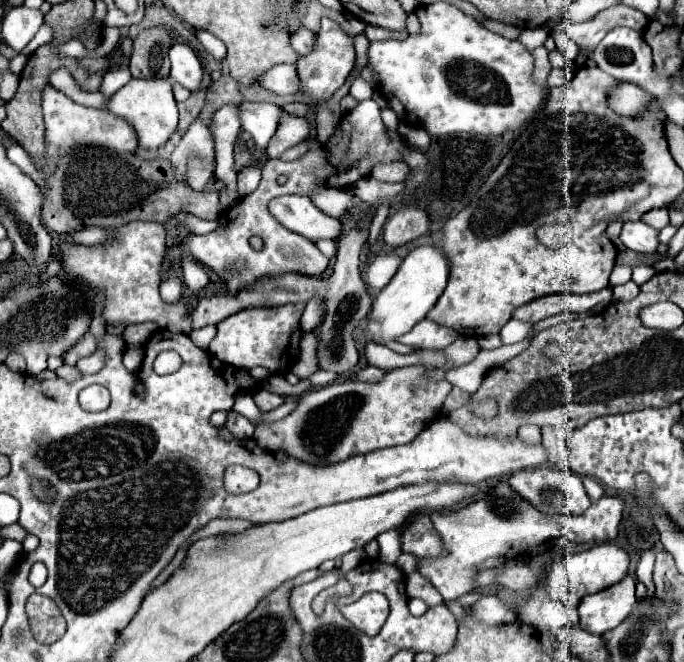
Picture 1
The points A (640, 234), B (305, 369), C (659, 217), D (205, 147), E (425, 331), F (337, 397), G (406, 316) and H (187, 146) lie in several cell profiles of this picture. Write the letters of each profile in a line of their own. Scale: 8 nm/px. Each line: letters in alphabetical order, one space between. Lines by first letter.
A
B
C
D H
E
F
G

